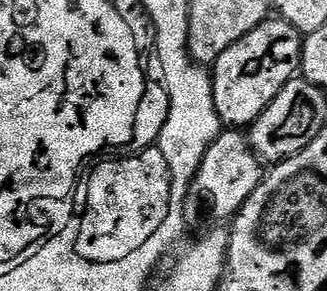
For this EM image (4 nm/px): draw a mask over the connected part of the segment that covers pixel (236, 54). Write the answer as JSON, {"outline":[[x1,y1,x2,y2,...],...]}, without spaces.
{"outline":[[268,18,214,60,215,109,228,129,246,129,269,106,269,102,277,98,279,91,296,79,303,63,303,42,304,37,289,21]]}

